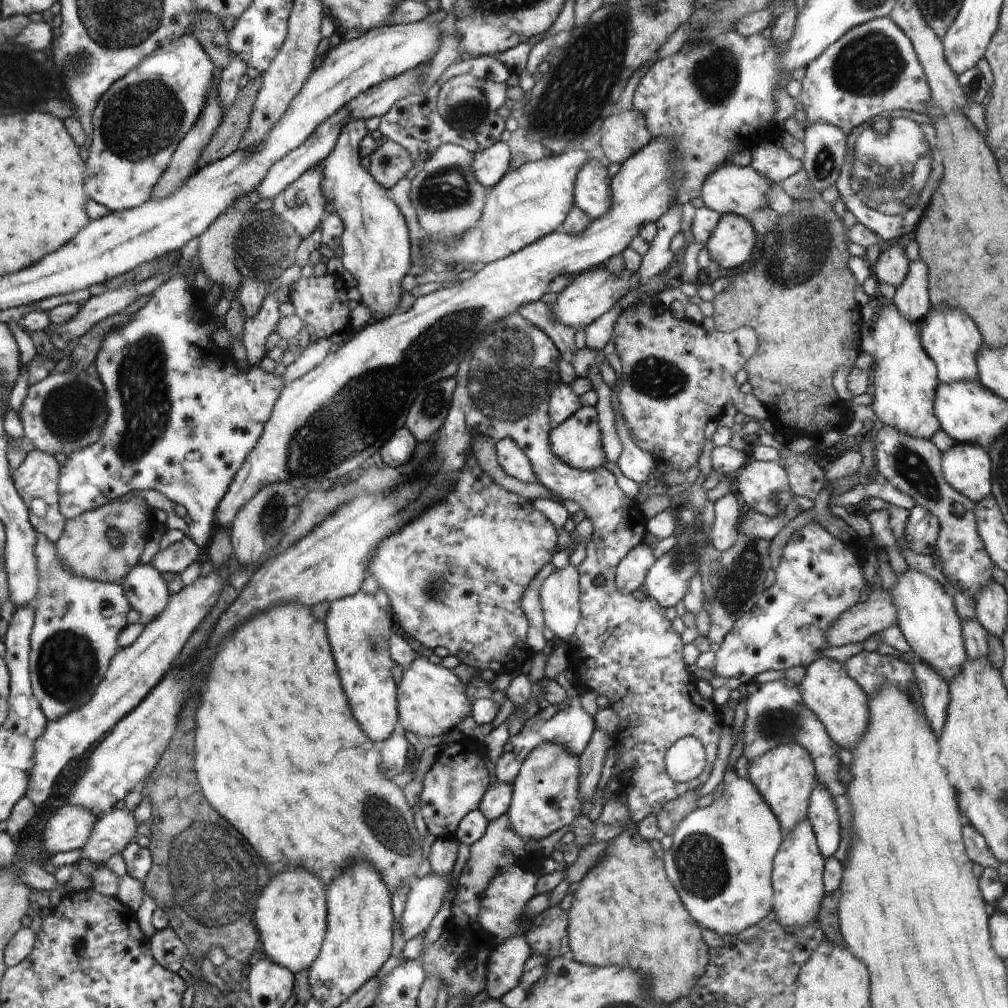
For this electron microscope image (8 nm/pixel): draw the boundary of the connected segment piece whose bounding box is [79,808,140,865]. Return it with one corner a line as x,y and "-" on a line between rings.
119,809
109,810
101,816
102,820
98,822
98,830
94,832
94,838
83,848
82,860
100,865
106,863
114,854
123,853
129,844
132,844
132,838
138,836
138,827
134,816
135,810

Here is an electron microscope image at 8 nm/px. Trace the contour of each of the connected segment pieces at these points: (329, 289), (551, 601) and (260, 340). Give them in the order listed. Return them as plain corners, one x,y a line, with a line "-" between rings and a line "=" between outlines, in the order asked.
324,274
324,276
310,276
300,278
289,289
290,302
296,309
296,316
304,322
302,340
314,343
322,338
329,338
333,334
341,333
349,325
348,288
341,276
=
570,564
564,569
555,569
542,583
539,600
543,622
563,642
577,631
581,622
578,600
581,600
580,573
=
274,294
268,295
256,316
246,322
244,345
250,366
258,366
268,356
265,343
268,336
277,330
281,318
279,305

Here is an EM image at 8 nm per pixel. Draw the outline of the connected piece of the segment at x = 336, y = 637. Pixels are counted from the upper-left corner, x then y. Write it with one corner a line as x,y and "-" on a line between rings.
361,591
356,595
332,602
325,618
326,628
330,632
330,644
334,644
334,656
338,656
338,672
342,672
342,685
346,684
346,696
350,698
350,708
362,724
362,732
378,746
388,739
396,726
396,684
392,678
392,660
388,654
388,638
392,637
392,618
382,610
374,596

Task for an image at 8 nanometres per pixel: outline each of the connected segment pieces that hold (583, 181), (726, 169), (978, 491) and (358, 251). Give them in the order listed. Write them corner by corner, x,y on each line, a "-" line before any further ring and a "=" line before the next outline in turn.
590,158
576,179
576,204
592,219
612,210
612,180
607,167
606,162
=
734,164
723,165
718,168
706,180
706,183
701,188
701,198
705,207
713,212
722,214
736,214
737,216
744,216
747,220
758,212
758,210
766,207
768,204
768,190
772,182
766,177
761,177
756,170
750,166
738,167
=
954,443
941,460
944,480
970,501
992,494
992,460
980,445
=
361,119
350,120
337,137
332,153
323,161
323,196
332,206
333,213
338,214
342,220
344,231
341,237
342,264
344,268
358,281
354,289
360,292
363,303
374,317
374,320
384,319
392,314
400,302
400,282
406,277
410,268
410,240
407,225
396,204
391,200
388,190
376,183
371,173
360,164
358,146
369,135
366,124

